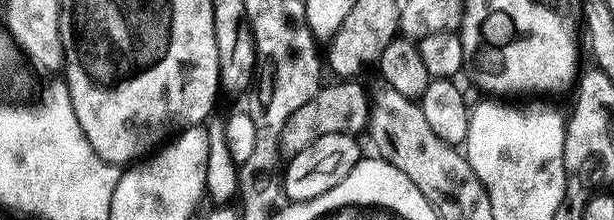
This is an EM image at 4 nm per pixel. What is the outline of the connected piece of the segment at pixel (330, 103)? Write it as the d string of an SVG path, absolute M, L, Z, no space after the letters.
M332 81L329 85L321 86L318 94L310 97L306 105L299 109L286 121L282 129L282 141L280 142L281 156L291 157L302 153L302 149L314 145L318 137L326 137L326 133L346 133L359 136L360 130L364 131L370 123L370 95L364 92L360 81Z

